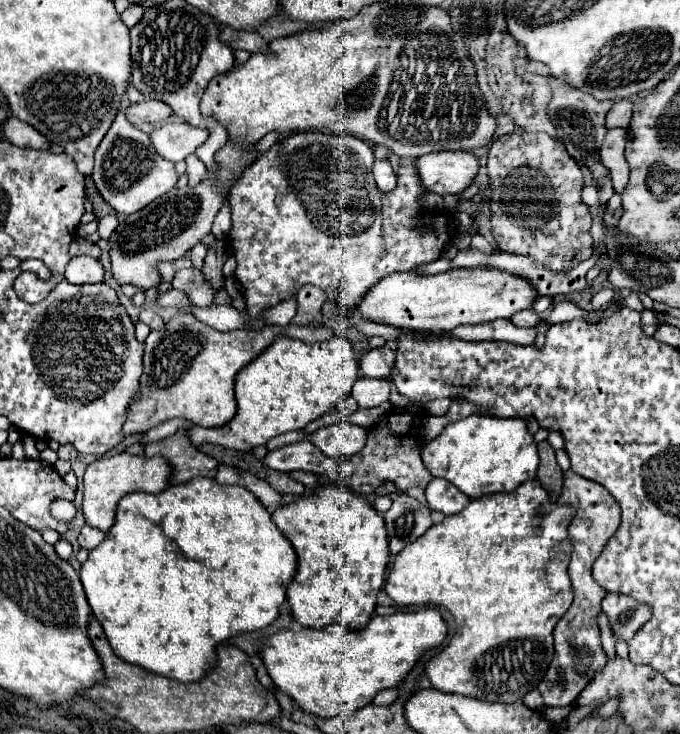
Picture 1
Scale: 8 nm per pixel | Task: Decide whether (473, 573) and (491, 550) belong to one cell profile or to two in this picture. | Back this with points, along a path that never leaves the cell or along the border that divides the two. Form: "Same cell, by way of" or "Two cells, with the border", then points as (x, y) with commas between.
Same cell, by way of (485, 566)

